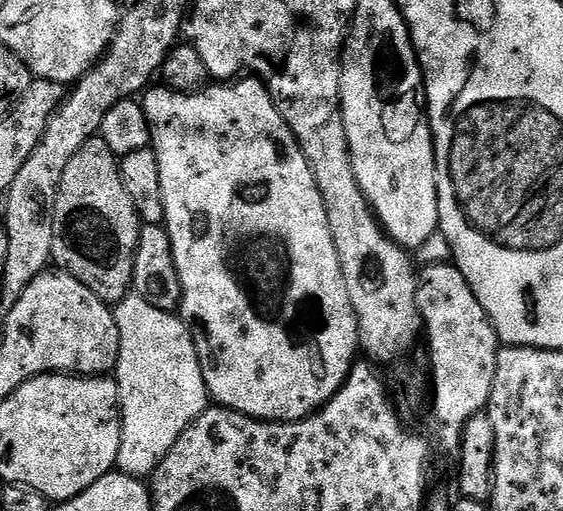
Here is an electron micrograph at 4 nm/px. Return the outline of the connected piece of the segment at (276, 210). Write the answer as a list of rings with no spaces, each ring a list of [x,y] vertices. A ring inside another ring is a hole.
[[[258,77],[215,81],[201,91],[190,93],[172,91],[166,85],[158,86],[152,86],[142,96],[141,102],[145,117],[151,126],[150,148],[157,157],[157,169],[161,169],[162,226],[167,228],[177,277],[181,281],[177,311],[195,342],[207,394],[218,406],[227,407],[251,419],[261,419],[269,423],[295,423],[299,419],[308,419],[343,388],[357,362],[355,351],[357,355],[360,350],[359,326],[353,301],[349,301],[349,289],[345,289],[345,277],[341,273],[337,245],[333,245],[333,233],[329,229],[325,201],[317,189],[317,181],[313,177],[309,161],[299,148],[299,142],[296,141],[289,125],[281,117],[273,97],[267,92],[267,86]]]

